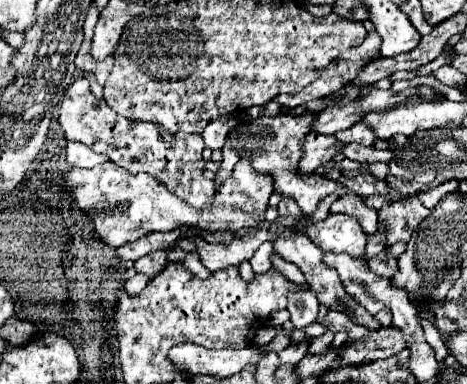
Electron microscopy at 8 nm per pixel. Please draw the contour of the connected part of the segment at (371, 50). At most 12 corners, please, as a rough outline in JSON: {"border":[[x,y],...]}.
{"border":[[367,32],[359,46],[343,50],[321,78],[295,94],[277,94],[297,108],[341,90],[373,58],[381,36]]}

